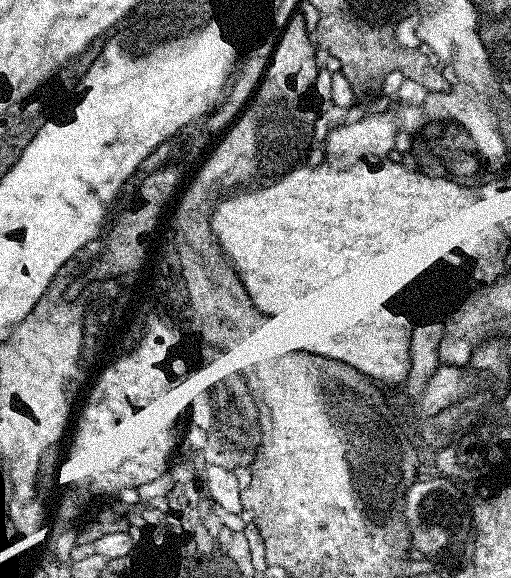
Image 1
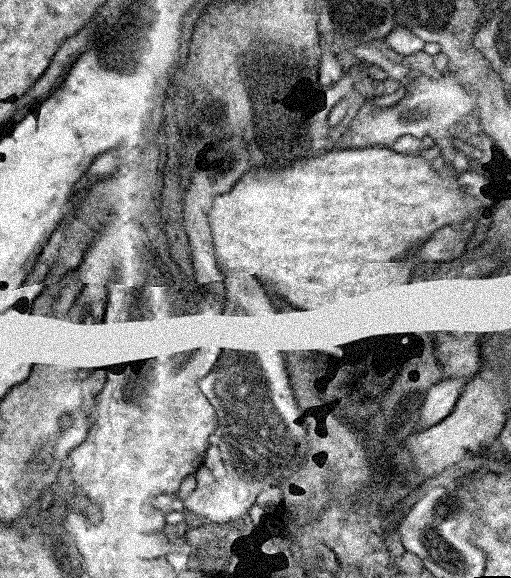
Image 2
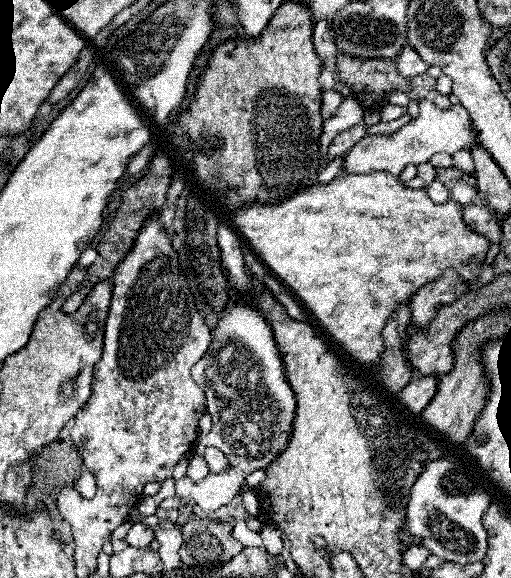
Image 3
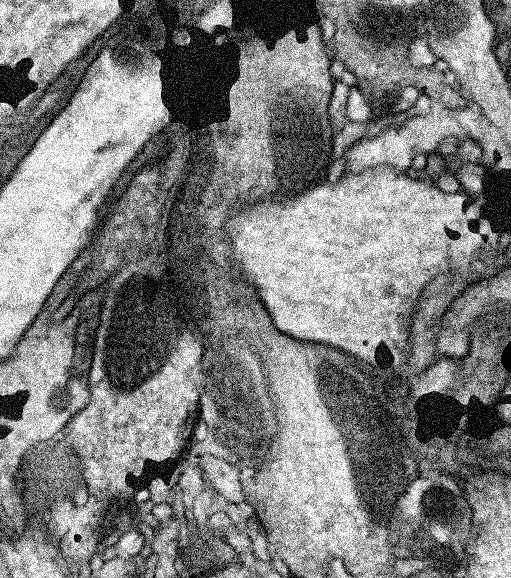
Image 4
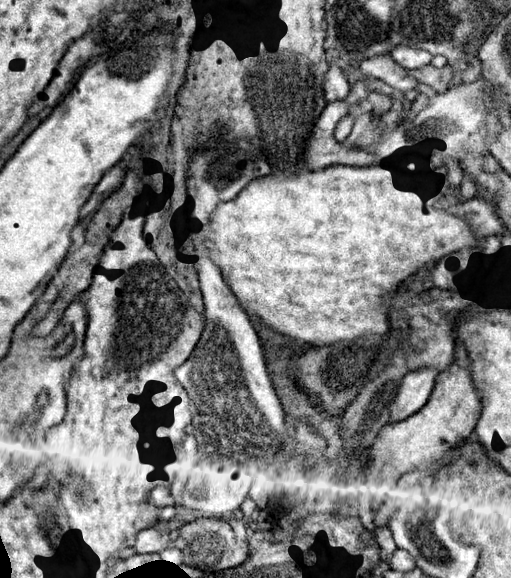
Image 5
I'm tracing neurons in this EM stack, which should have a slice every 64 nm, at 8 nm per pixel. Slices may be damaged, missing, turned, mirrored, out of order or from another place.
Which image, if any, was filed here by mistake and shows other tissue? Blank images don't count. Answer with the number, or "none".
none

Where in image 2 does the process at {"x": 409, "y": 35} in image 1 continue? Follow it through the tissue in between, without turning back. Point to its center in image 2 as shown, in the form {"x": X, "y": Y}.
{"x": 401, "y": 42}

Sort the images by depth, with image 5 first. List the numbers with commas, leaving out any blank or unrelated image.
5, 2, 3, 4, 1

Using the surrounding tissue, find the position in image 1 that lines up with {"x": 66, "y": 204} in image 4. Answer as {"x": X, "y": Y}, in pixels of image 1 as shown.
{"x": 70, "y": 194}

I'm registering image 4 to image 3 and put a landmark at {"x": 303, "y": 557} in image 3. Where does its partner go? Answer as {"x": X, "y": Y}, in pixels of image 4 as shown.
{"x": 296, "y": 563}

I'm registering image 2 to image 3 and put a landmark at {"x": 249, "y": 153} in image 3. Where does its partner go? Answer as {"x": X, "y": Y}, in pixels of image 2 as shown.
{"x": 250, "y": 124}

